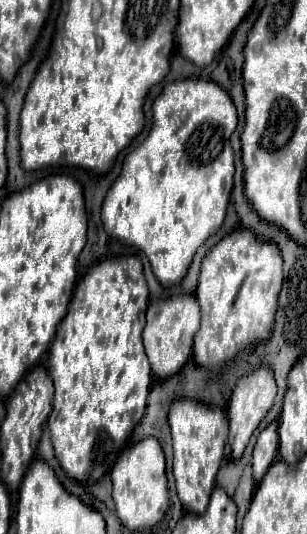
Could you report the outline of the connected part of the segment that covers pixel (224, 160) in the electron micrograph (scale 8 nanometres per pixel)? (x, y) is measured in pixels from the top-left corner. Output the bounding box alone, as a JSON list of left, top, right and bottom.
[102,78,236,286]

